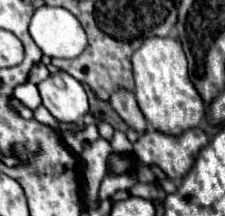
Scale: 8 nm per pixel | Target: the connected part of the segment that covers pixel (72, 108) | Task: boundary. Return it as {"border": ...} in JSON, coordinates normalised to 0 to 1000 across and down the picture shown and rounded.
{"border":[[[253,329],[218,347],[164,403],[191,458],[191,486],[253,560],[351,569],[369,532],[396,514],[387,431],[369,394],[289,329]]]}

